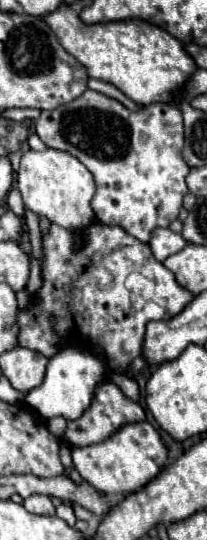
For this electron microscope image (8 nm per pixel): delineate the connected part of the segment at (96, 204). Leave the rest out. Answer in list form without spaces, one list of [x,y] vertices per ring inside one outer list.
[[[85,90],[79,98],[75,98],[75,100],[69,102],[69,104],[61,104],[61,106],[57,106],[57,108],[53,108],[53,110],[41,110],[41,116],[35,120],[35,128],[37,128],[39,138],[41,138],[49,148],[69,152],[69,154],[75,156],[81,164],[85,164],[85,168],[95,176],[97,192],[95,192],[95,196],[93,196],[91,206],[93,206],[95,216],[97,216],[99,222],[109,224],[109,226],[119,226],[119,228],[123,228],[129,236],[133,236],[133,238],[137,238],[139,242],[147,244],[155,228],[165,228],[165,226],[169,226],[173,220],[177,220],[177,214],[179,214],[179,210],[181,210],[181,206],[183,206],[183,198],[185,198],[185,194],[189,192],[189,188],[187,188],[187,184],[185,184],[185,176],[189,174],[189,166],[185,164],[185,160],[183,160],[183,156],[181,156],[181,150],[183,150],[183,116],[181,116],[181,110],[179,110],[177,104],[161,104],[161,102],[157,102],[157,104],[141,106],[139,110],[127,110],[121,102],[109,98],[109,96],[101,94],[101,92]]]

